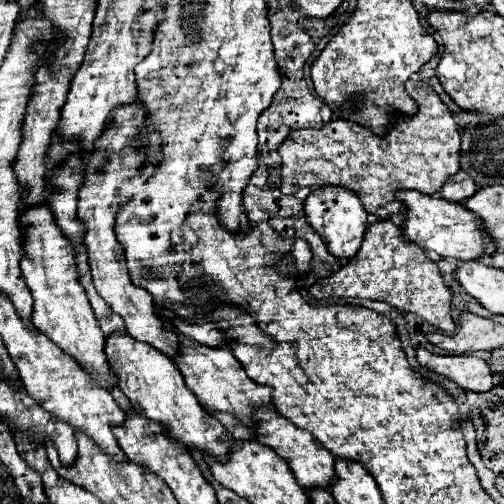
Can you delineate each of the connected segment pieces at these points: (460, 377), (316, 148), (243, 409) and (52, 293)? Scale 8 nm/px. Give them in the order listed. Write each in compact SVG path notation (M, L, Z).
M419 348L417 360L421 366L453 380L463 390L489 392L493 388L491 370L487 362L477 356L435 356Z
M433 92L433 108L425 108L425 106L427 104L423 102L423 112L407 120L401 120L401 124L393 124L387 136L377 136L369 128L363 128L347 120L333 120L319 130L293 130L291 136L279 148L279 154L283 158L281 192L289 194L293 192L293 188L303 188L303 186L307 188L319 188L323 184L341 186L357 192L365 210L379 218L389 218L391 214L405 212L405 204L401 204L401 200L395 198L397 190L417 190L429 196L437 194L441 190L441 184L445 184L449 176L459 172L461 136L453 120L453 114L441 102L441 98L435 96L435 92Z
M179 334L179 350L173 360L177 368L181 370L181 374L185 376L187 388L197 396L197 400L203 406L215 412L231 412L251 430L257 428L257 424L251 420L251 414L255 408L271 404L273 390L253 382L229 348L209 348L209 346L197 344L195 340L189 340L187 336Z
M45 200L37 204L37 208L29 208L25 216L21 216L23 228L23 258L21 258L21 272L25 284L29 286L35 306L33 318L37 330L47 334L63 352L73 356L85 372L97 380L103 388L117 382L117 376L111 372L107 356L105 356L105 334L97 326L93 308L89 298L79 282L79 270L75 264L73 244L61 236L61 228L53 224L53 216L49 216L49 208L45 208Z

